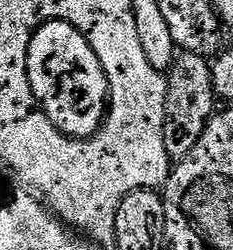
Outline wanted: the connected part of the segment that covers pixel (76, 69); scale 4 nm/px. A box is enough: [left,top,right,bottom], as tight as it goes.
[32,28,109,140]

